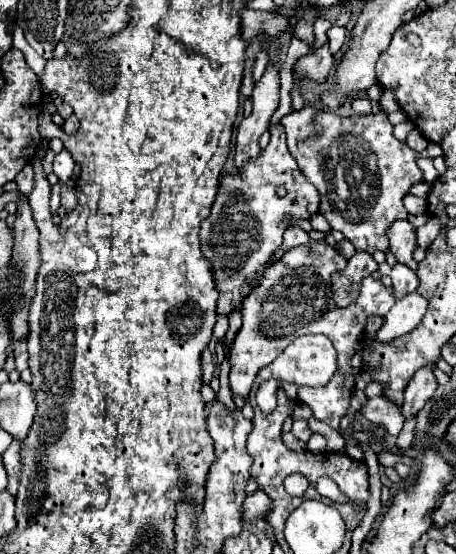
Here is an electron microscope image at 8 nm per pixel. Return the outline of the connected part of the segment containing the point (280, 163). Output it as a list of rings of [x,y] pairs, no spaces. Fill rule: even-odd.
[[[283,125],[269,127],[269,133],[271,141],[257,159],[253,159],[243,171],[221,179],[211,215],[201,223],[201,251],[213,261],[215,267],[219,313],[229,313],[241,301],[241,297],[249,291],[251,279],[255,279],[257,271],[263,269],[273,251],[279,249],[285,231],[285,215],[309,219],[319,211],[319,191],[299,171],[299,165],[289,153]],[[279,185],[287,189],[285,197],[275,193]]]

